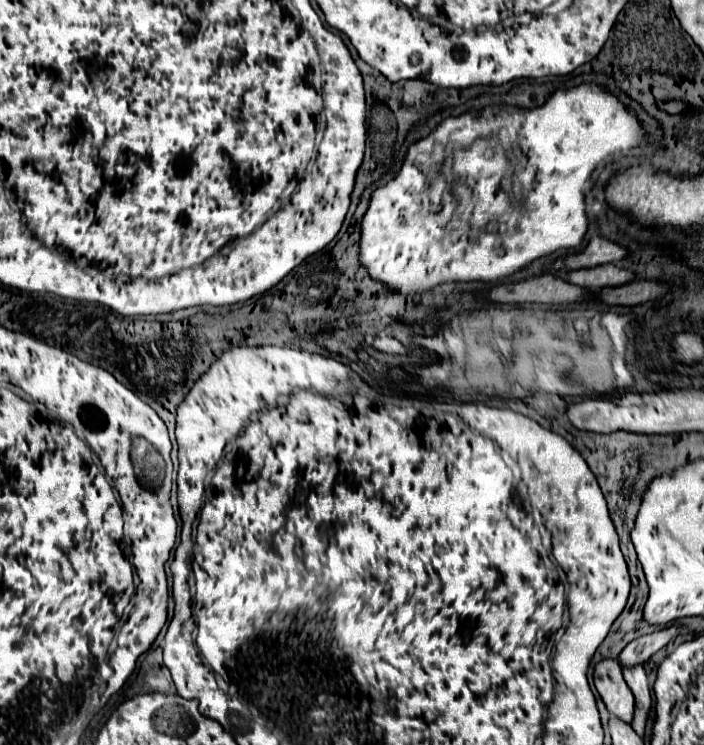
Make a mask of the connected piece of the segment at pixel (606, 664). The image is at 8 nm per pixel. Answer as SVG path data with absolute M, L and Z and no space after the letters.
M604 659L594 667L594 685L600 693L606 709L622 719L632 723L634 719L634 695L622 677L622 669L616 659Z

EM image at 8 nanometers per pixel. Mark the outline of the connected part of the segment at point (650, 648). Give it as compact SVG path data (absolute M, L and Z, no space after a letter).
M670 627L670 629L660 629L660 631L654 631L650 635L638 637L620 651L618 663L622 667L636 667L636 665L646 663L658 649L668 645L678 633L680 633L678 627Z

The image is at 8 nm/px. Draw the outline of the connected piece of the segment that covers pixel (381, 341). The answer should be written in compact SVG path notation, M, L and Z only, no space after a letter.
M376 337L374 339L374 349L388 353L388 355L408 355L408 349L394 337Z

